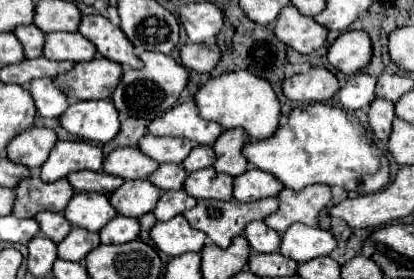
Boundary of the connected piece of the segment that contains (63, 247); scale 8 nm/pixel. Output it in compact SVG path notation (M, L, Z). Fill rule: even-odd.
M73 228L69 236L57 244L57 252L59 258L63 260L81 262L87 256L87 252L91 252L97 246L99 246L99 234L93 234L83 228Z

